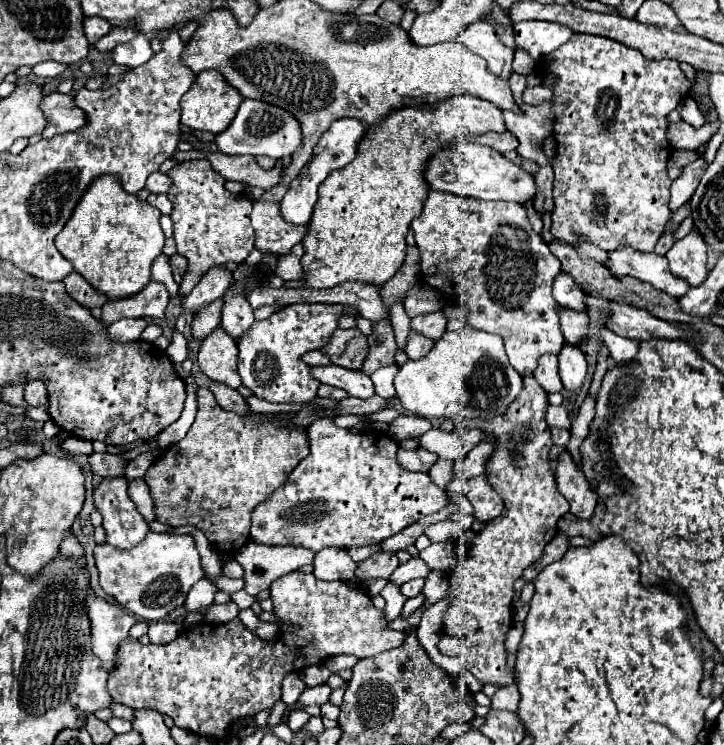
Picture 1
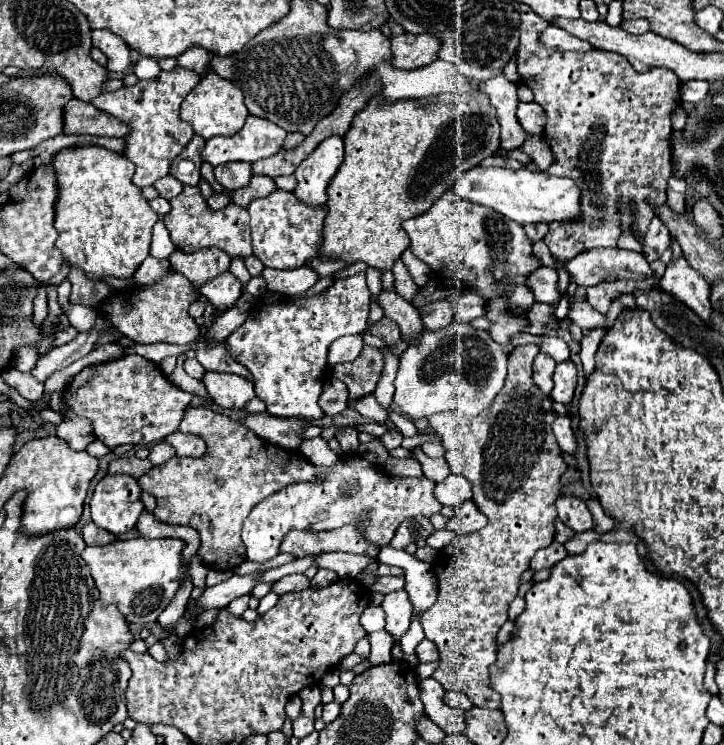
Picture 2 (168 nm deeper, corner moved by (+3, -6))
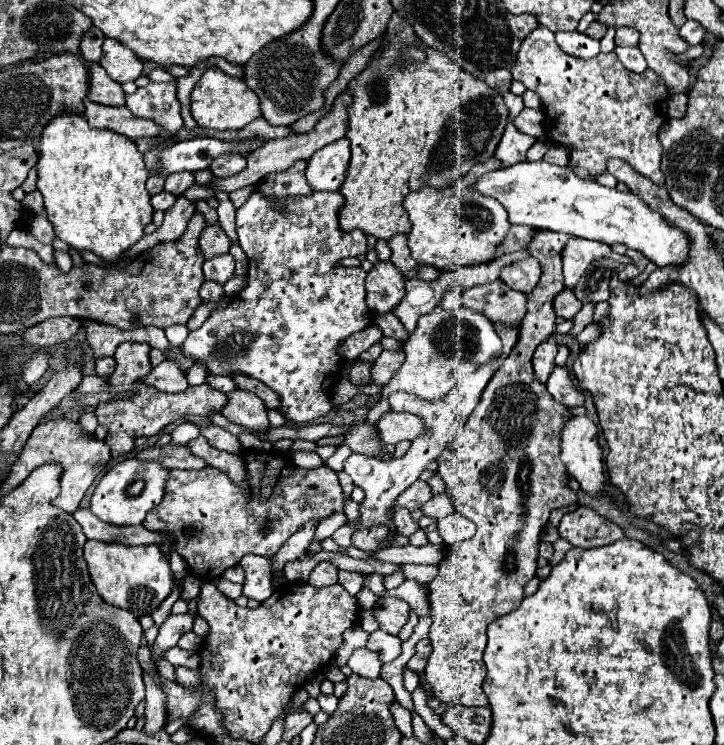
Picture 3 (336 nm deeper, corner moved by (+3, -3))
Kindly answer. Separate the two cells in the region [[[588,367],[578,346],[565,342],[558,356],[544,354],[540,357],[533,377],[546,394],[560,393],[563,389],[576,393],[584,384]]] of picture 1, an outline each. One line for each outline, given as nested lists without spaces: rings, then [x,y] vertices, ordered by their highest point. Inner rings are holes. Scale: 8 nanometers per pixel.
[[[565,342],[560,354],[557,356],[559,362],[559,377],[564,389],[576,393],[584,384],[584,378],[588,372],[588,363],[584,353],[576,345]]]
[[[544,354],[540,357],[533,377],[545,389],[546,394],[560,393],[564,389],[559,377],[559,362],[556,355]]]

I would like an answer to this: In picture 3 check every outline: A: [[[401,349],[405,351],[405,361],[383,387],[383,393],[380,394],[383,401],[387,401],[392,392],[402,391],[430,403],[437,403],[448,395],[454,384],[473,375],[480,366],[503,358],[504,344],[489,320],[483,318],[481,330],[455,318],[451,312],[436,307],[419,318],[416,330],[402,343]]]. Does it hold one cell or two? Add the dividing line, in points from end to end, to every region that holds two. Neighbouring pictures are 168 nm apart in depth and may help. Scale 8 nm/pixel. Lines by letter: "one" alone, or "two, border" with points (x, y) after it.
A: one

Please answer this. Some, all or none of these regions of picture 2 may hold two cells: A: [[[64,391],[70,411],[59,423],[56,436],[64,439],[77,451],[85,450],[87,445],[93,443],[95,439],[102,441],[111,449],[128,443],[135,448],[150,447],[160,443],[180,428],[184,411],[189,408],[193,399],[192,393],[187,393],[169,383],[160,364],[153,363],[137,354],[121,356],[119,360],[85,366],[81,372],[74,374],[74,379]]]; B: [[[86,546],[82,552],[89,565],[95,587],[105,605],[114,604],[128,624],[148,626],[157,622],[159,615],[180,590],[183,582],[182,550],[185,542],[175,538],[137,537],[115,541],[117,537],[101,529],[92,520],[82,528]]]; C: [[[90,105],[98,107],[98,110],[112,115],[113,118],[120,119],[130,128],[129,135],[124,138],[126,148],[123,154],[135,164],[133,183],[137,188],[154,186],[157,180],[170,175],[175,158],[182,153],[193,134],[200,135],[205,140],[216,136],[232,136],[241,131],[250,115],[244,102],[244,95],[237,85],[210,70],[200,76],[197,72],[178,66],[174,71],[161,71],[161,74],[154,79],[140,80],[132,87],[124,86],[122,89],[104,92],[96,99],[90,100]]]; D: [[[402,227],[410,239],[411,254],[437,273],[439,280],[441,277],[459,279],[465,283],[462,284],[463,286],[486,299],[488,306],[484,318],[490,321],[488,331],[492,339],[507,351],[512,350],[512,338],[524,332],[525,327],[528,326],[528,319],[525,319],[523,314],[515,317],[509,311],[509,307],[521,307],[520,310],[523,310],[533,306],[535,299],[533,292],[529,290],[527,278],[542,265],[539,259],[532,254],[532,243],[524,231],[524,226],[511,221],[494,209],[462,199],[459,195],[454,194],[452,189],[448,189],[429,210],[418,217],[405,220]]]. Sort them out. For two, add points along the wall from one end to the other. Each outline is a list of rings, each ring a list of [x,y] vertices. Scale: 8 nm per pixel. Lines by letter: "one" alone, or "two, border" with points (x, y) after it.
A: two, border (67, 415), (79, 414), (84, 416), (91, 423), (92, 432), (96, 438)
B: two, border (114, 542), (100, 545), (86, 546)
C: two, border (201, 76), (199, 81), (184, 97), (179, 107), (179, 115), (189, 124), (194, 133)
D: one

